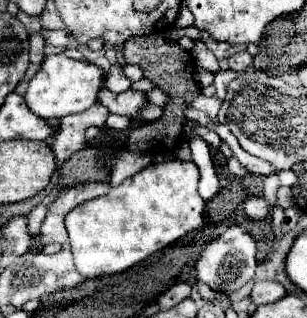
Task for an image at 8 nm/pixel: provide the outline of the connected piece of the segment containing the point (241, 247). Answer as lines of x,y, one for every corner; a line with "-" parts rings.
230,226
222,236
212,240
208,248
202,252
200,260
196,262
198,280
206,282
212,290
226,292
226,294
250,282
254,278
254,270
256,270
256,242
240,226

